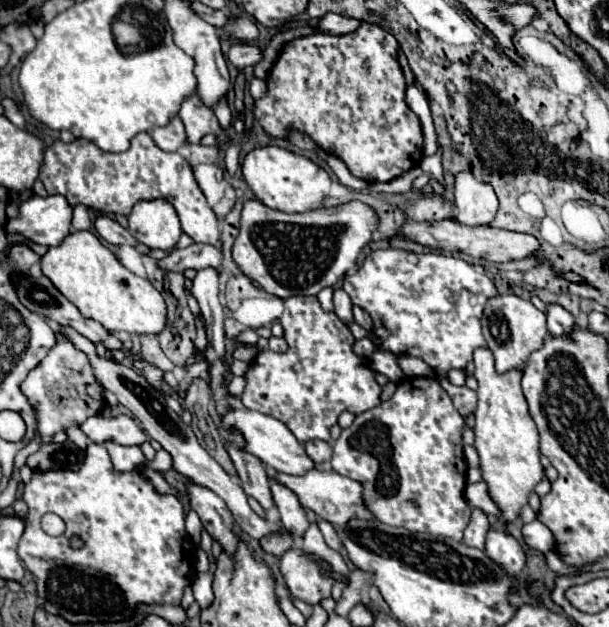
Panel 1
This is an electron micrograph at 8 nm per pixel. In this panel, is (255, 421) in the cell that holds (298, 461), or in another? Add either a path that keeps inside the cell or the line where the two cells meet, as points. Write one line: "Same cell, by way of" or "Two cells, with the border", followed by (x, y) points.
Same cell, by way of (272, 439), (261, 423)

